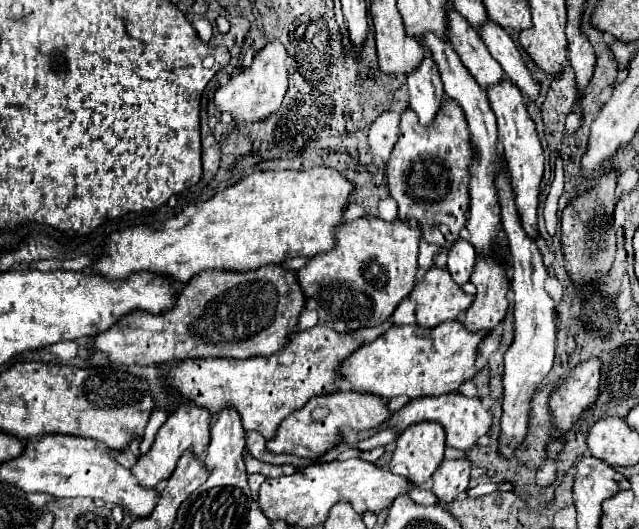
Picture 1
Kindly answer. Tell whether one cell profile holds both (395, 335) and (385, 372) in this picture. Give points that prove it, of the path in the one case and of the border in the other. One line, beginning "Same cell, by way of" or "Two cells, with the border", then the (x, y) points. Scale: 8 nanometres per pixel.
Same cell, by way of (390, 356)

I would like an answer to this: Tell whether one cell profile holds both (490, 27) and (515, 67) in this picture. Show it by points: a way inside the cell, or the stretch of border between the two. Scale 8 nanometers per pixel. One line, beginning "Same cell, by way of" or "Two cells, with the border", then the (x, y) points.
Same cell, by way of (500, 46)

